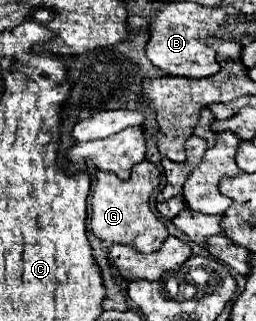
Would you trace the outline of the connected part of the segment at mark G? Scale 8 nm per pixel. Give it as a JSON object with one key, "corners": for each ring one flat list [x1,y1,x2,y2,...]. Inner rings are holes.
{"corners":[[148,159,134,165,128,181,118,179,114,173,98,171,96,187,92,193,92,231,102,241,136,245,136,249,142,253,158,251,162,243,168,239,166,225,150,207,150,197,158,187,160,187,160,171]]}

